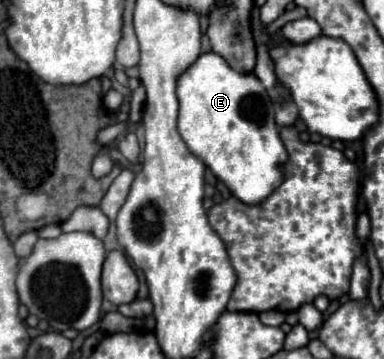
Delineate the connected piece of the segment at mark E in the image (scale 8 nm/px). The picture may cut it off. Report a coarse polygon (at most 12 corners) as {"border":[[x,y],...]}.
{"border":[[213,51],[179,77],[179,133],[245,205],[283,183],[267,91]]}

